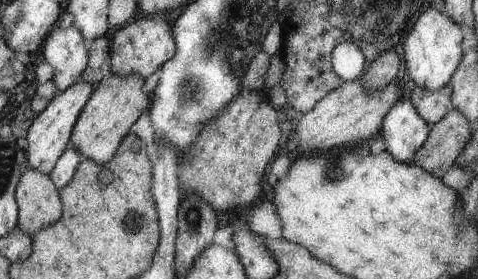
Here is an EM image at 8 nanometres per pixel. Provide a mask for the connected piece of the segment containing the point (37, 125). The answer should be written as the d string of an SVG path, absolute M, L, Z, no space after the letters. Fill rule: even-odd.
M77 81L55 97L43 112L36 115L26 135L26 141L30 144L29 149L27 149L29 168L41 171L46 175L50 174L54 166L61 160L62 154L70 147L74 125L77 124L78 118L88 104L90 97L93 96L95 88L96 86L91 83Z

